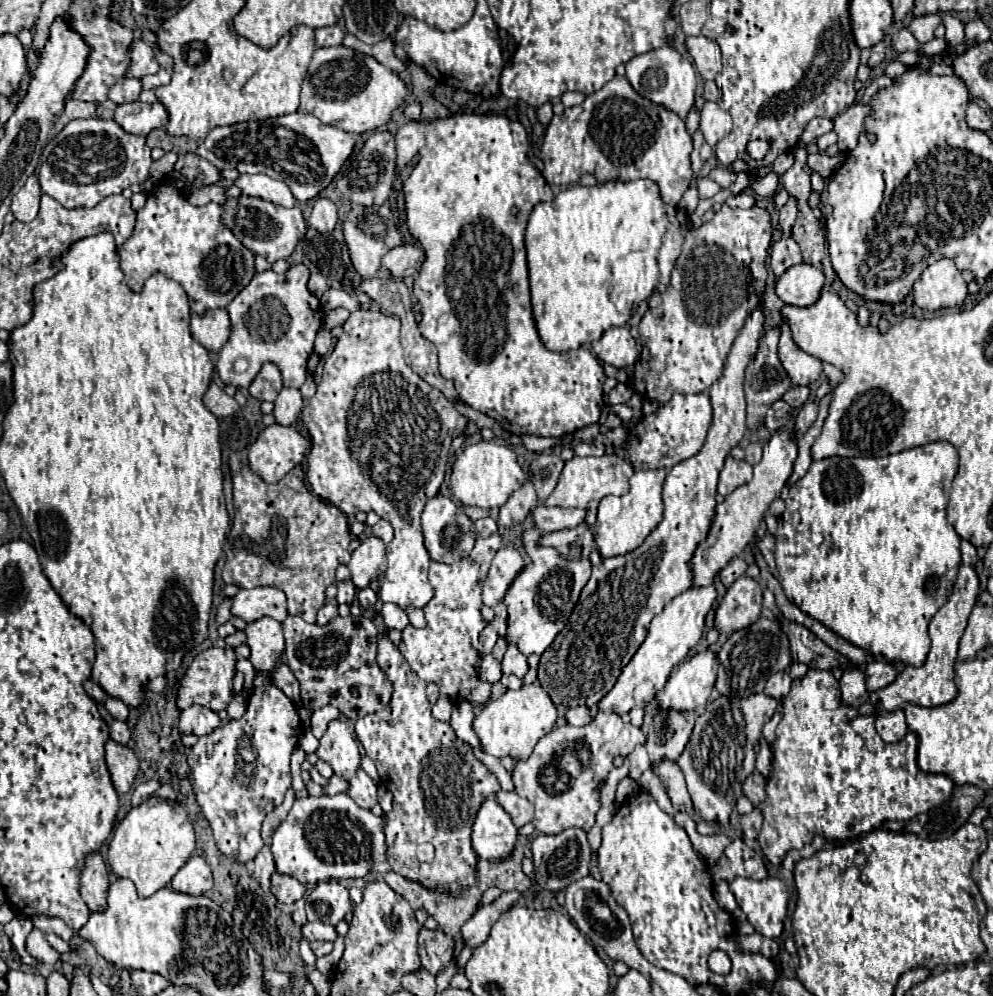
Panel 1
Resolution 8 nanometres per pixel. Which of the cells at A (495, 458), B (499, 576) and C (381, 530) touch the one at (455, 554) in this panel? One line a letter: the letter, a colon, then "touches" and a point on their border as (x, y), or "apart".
A: touches (459, 503)
B: apart
C: apart

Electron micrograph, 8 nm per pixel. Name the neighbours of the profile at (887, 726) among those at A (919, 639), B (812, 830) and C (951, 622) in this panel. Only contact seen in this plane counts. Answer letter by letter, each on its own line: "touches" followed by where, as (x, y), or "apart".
A: apart
B: touches (882, 738)
C: touches (889, 710)

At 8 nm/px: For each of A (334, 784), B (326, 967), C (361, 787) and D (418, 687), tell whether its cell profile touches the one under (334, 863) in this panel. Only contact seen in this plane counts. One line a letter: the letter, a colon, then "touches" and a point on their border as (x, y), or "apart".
A: touches (335, 793)
B: apart
C: touches (357, 803)
D: touches (386, 842)

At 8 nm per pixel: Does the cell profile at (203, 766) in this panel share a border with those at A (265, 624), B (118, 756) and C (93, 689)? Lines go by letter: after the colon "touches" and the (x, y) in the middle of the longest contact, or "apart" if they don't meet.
A: touches (265, 669)
B: apart
C: apart

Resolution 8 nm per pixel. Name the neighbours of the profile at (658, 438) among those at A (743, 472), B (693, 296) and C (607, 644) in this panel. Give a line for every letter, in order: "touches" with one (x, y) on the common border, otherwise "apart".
A: apart
B: touches (682, 393)
C: touches (705, 437)

